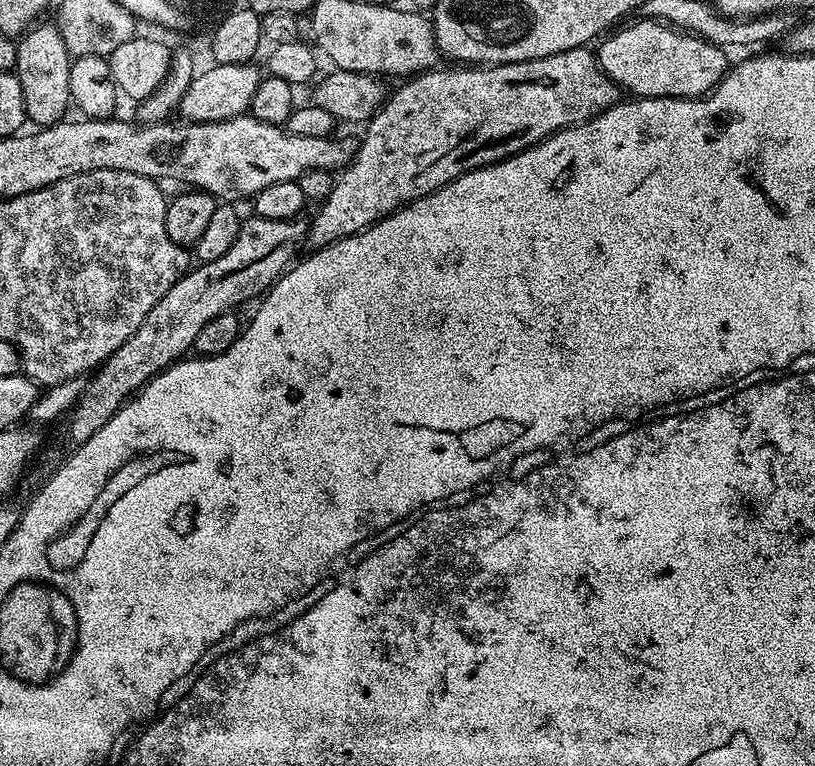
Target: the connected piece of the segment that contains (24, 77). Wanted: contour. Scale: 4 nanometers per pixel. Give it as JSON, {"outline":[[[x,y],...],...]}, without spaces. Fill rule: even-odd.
{"outline":[[[37,23],[24,33],[16,45],[16,76],[22,86],[24,114],[36,126],[58,124],[65,119],[67,108],[70,108],[70,66],[72,60],[66,50],[66,42],[62,42],[62,34],[58,34],[55,23]]]}

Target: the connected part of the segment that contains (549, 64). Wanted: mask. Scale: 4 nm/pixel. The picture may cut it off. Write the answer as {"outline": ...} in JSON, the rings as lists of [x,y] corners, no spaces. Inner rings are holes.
{"outline":[[[587,47],[571,48],[546,58],[528,60],[528,78],[532,81],[532,86],[535,82],[542,88],[552,88],[548,96],[556,96],[556,100],[564,100],[564,104],[568,104],[568,112],[576,116],[576,125],[612,108],[622,96],[619,85],[605,75],[595,53]]]}

